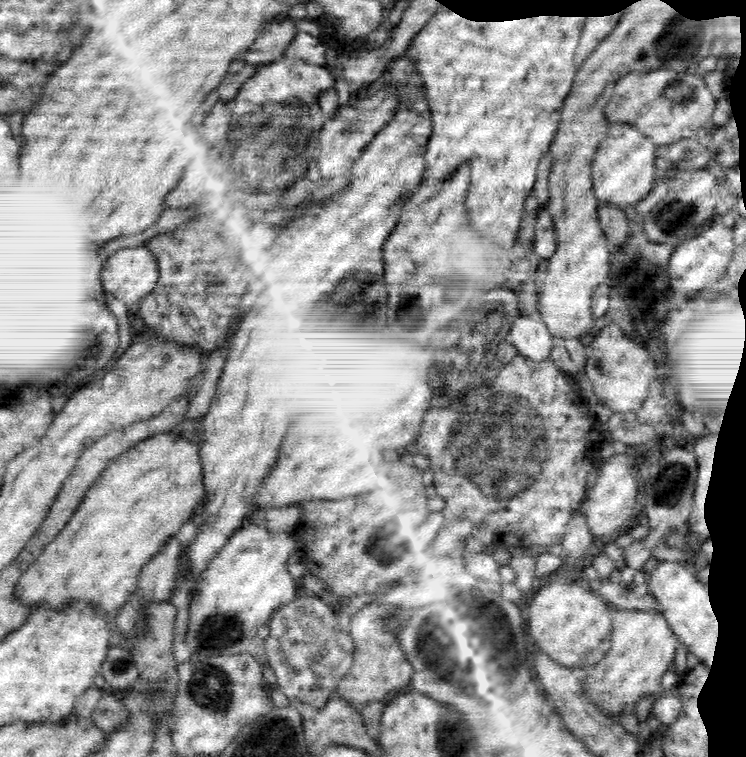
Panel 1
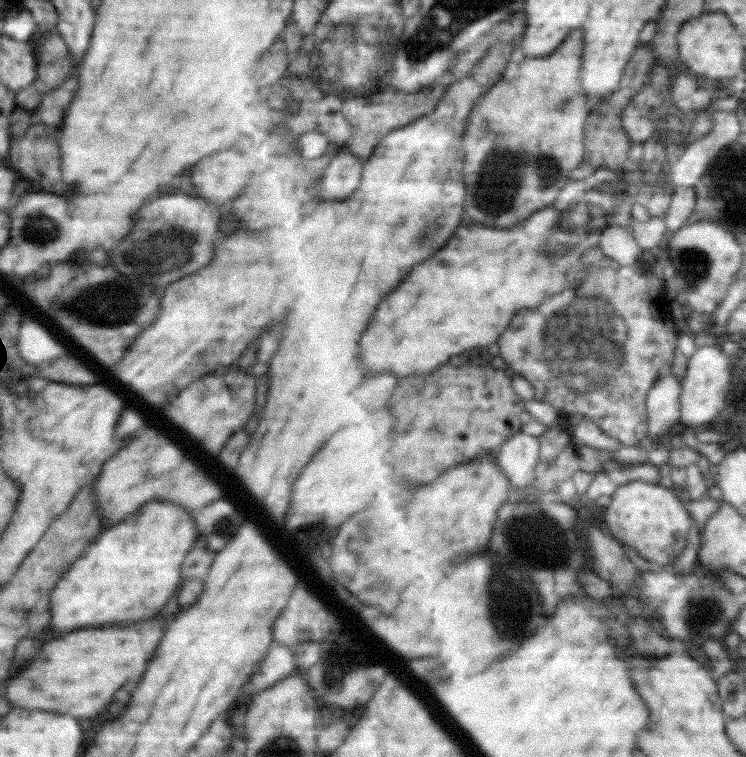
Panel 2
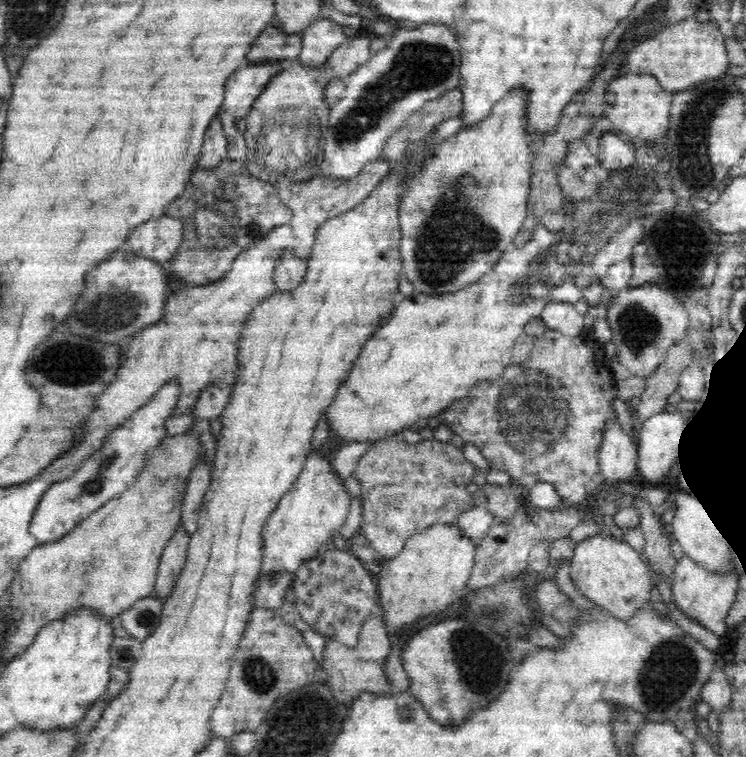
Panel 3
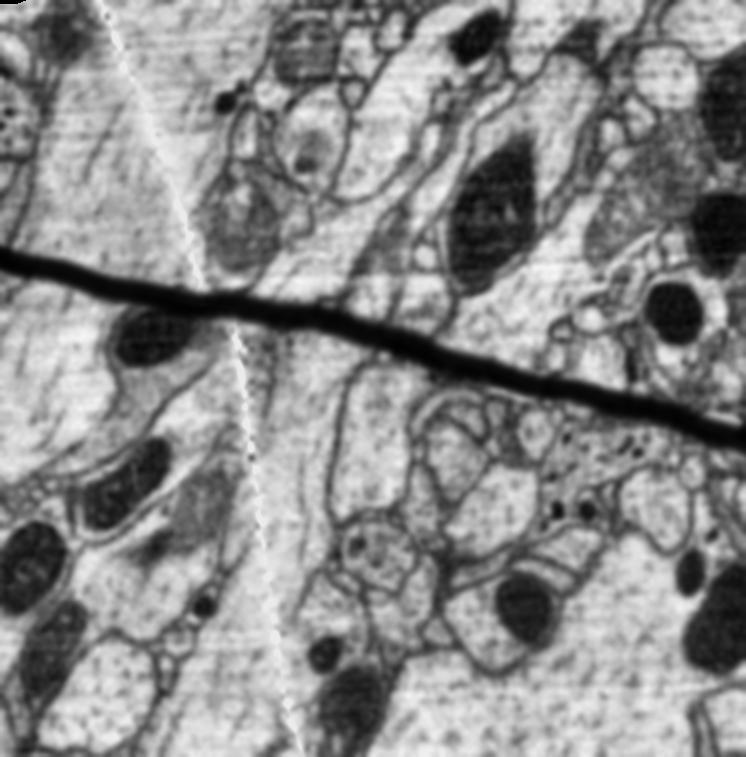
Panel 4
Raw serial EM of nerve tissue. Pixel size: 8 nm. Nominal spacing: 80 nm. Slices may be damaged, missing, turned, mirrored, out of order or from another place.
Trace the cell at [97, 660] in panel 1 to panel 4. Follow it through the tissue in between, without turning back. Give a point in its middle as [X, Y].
[110, 693]

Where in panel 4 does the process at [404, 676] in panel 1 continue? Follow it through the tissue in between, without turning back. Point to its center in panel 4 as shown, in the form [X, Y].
[501, 508]

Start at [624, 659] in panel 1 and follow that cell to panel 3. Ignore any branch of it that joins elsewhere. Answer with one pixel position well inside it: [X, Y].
[707, 596]

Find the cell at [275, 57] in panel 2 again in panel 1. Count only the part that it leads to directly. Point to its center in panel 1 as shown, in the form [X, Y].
[188, 190]

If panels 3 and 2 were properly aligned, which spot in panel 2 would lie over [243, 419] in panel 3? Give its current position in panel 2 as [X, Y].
[295, 367]

